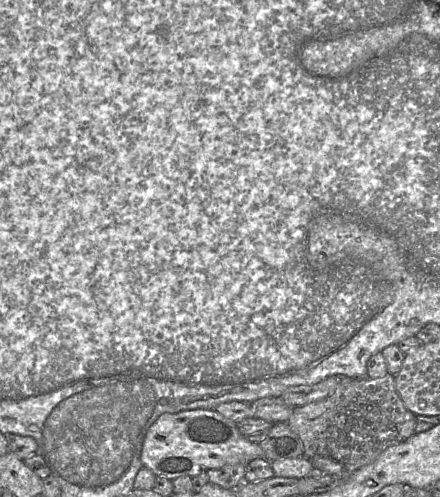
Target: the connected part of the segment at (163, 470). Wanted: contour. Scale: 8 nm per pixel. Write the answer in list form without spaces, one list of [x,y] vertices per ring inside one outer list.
[[[192,409],[161,414],[144,436],[140,458],[143,467],[156,476],[173,480],[181,476],[194,477],[202,471],[229,464],[247,464],[264,457],[260,445],[245,437],[237,422],[215,409]]]

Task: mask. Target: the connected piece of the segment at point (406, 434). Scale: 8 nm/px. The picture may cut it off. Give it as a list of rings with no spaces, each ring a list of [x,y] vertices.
[[[387,373],[380,378],[353,378],[348,383],[341,383],[335,393],[326,399],[294,407],[287,423],[299,435],[305,458],[311,461],[314,457],[327,457],[343,464],[352,473],[372,462],[387,448],[416,434],[417,419],[399,396],[394,376]]]

